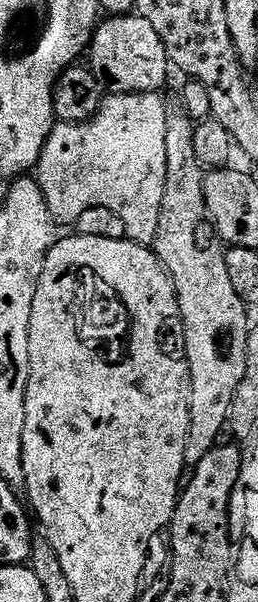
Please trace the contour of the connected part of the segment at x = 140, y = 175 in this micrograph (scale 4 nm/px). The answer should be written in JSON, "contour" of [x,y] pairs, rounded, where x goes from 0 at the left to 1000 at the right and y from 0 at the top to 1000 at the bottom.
{"contour":[[[426,154],[341,203],[225,201],[136,277],[143,304],[167,312],[209,370],[295,372],[337,346],[430,346],[484,374],[484,394],[543,409],[589,410],[616,385],[632,312],[647,306],[647,186],[640,163],[601,156]]]}

